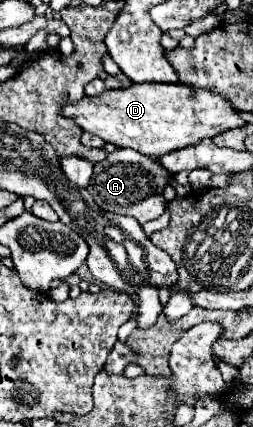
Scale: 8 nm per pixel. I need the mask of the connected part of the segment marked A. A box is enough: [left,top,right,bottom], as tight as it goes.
[88,148,170,224]

